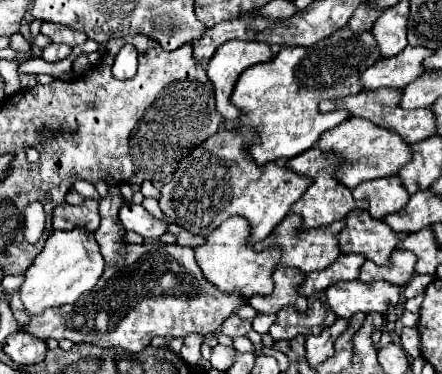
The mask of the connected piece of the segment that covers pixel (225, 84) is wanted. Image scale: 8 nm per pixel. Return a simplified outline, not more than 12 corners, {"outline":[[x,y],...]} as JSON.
{"outline":[[226,41],[206,69],[216,109],[226,119],[240,73],[272,59],[268,43]]}

